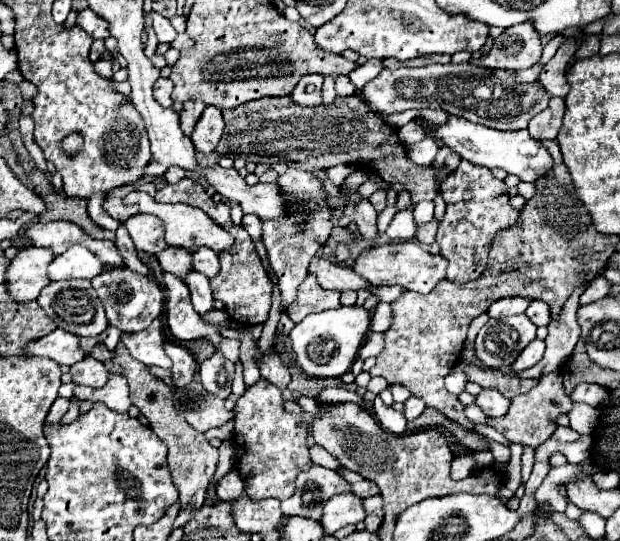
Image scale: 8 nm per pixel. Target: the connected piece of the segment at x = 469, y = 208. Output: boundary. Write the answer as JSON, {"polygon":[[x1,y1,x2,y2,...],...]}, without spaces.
{"polygon":[[461,160,459,168,441,184,441,194,447,202,447,212,439,222,437,244,441,254,449,260,447,280,467,282,477,278,487,264,487,252,495,232,517,222,519,210,509,206,509,194,503,180,497,180,489,168,475,166]]}

